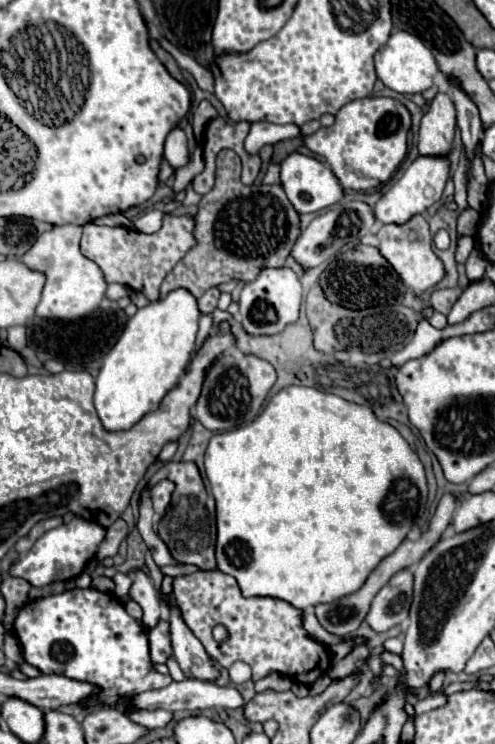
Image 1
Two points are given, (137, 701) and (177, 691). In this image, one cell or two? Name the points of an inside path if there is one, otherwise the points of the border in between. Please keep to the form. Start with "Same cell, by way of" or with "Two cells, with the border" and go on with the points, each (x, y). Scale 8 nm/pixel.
Same cell, by way of (157, 697)

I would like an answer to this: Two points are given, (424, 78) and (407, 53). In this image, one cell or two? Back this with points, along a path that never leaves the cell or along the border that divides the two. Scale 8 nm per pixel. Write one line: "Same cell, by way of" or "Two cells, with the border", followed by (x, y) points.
Same cell, by way of (422, 79)

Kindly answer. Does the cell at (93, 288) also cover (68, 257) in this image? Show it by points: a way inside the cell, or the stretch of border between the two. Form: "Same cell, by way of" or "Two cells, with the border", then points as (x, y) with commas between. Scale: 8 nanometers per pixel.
Same cell, by way of (80, 272)

